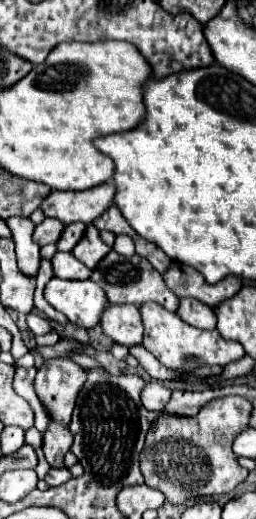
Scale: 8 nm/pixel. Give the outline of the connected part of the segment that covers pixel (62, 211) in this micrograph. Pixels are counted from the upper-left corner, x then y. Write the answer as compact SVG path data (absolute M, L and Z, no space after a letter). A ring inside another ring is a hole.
M114 182L100 184L98 188L86 192L54 190L40 208L46 216L58 218L64 224L84 222L86 226L90 226L98 216L102 216L102 212L106 212L106 208L114 204L114 192Z

